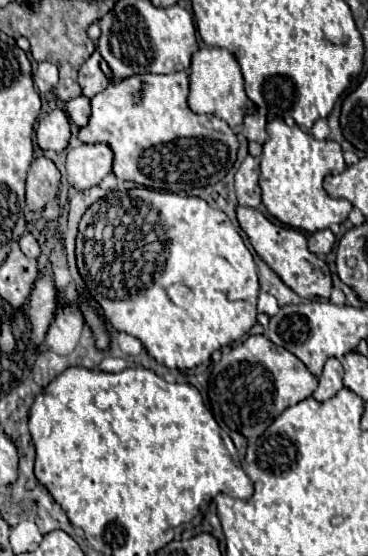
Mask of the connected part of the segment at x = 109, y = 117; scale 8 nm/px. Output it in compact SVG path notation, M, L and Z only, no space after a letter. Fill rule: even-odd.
M101 61L101 71L109 79L105 91L91 99L91 119L79 129L79 141L85 145L105 143L113 151L113 173L123 181L133 181L157 191L191 191L197 187L209 187L221 181L233 167L239 141L225 121L211 115L197 115L187 105L189 73L177 71L171 75L131 75L121 81L113 81L111 67Z

